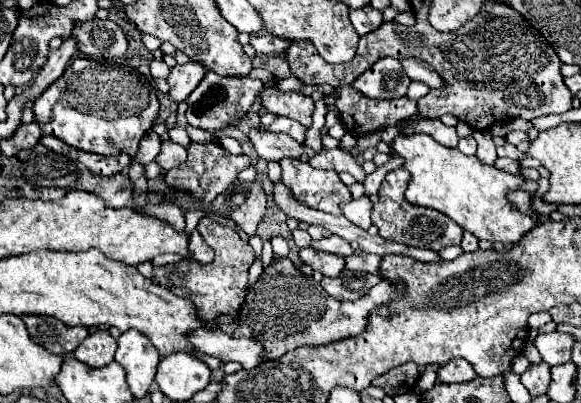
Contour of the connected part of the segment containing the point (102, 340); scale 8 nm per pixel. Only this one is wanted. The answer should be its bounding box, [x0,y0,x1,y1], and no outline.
[73,330,117,368]

